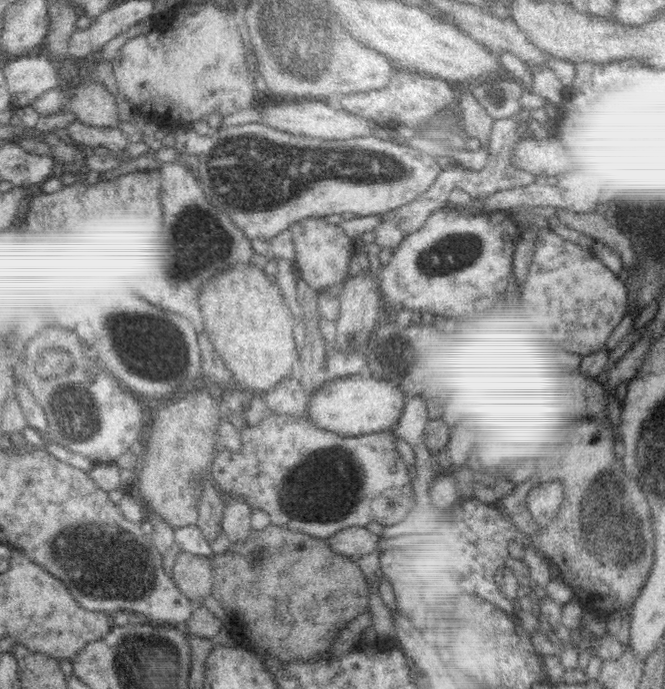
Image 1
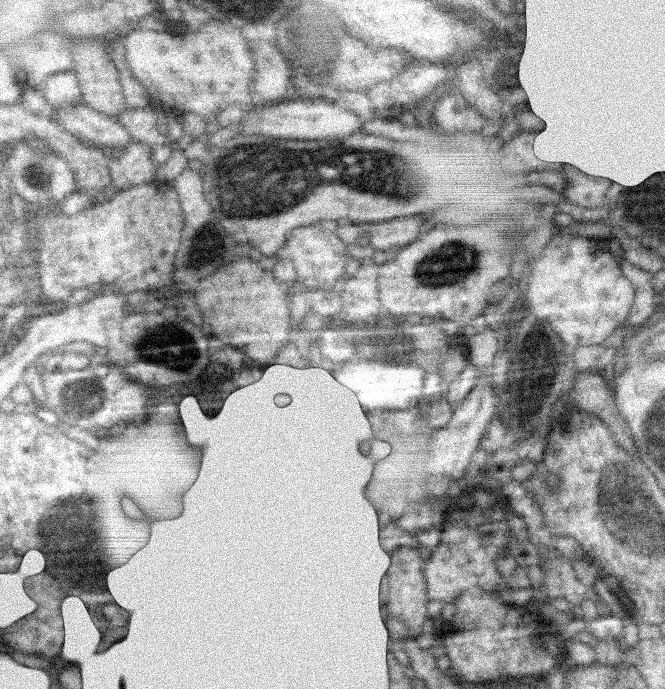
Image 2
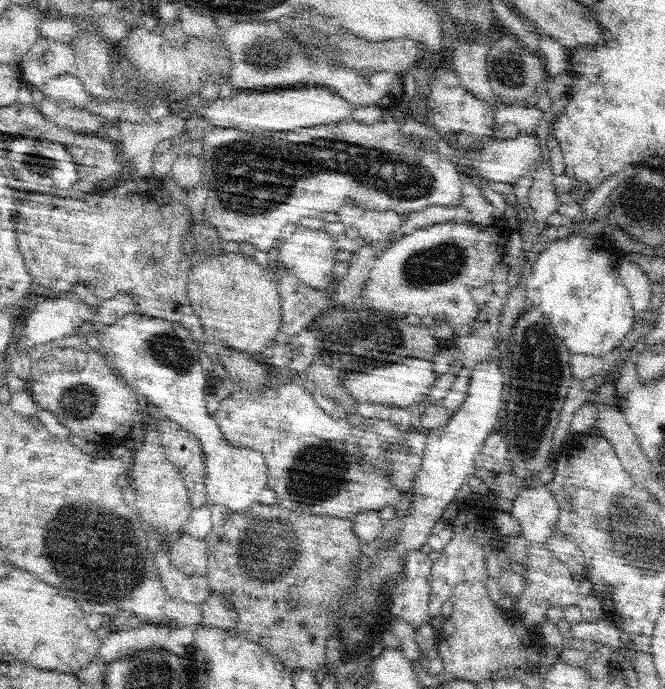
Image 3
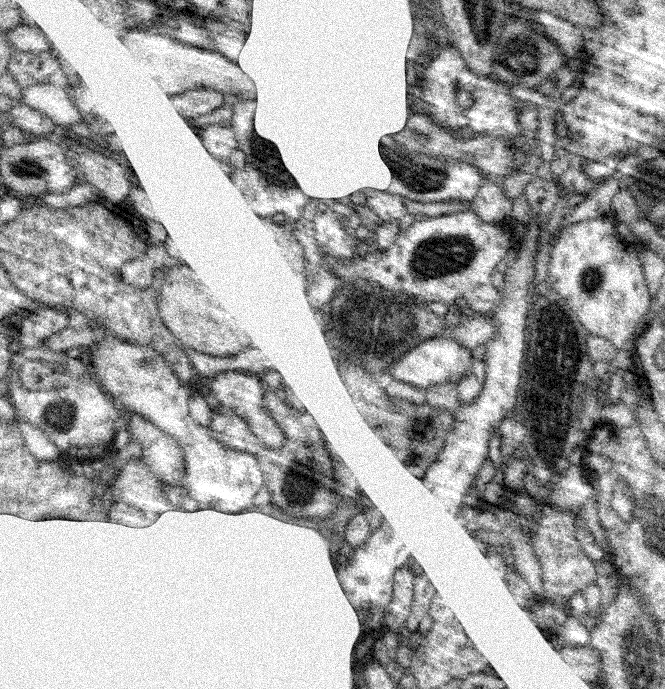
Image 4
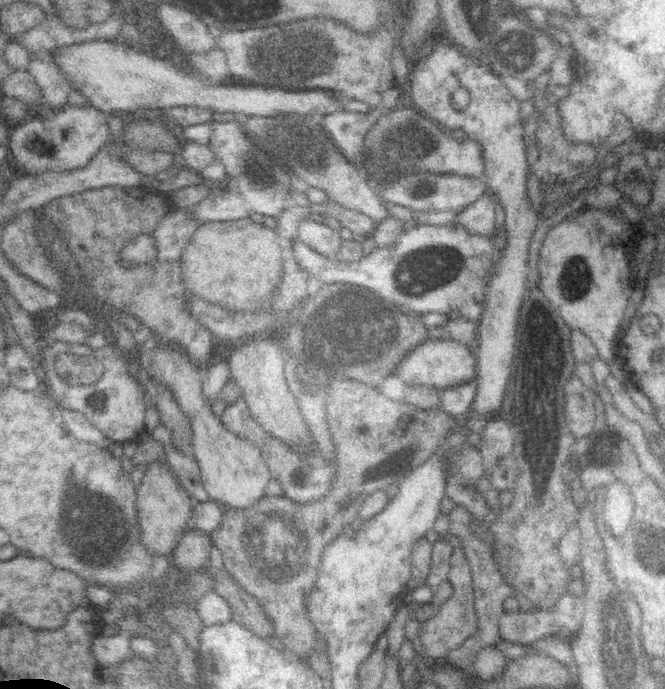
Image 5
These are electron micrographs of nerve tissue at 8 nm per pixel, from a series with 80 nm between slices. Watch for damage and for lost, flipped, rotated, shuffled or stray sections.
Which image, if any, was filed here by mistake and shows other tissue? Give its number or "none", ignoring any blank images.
none

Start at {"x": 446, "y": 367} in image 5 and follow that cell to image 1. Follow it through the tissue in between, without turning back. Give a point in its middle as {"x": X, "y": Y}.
{"x": 345, "y": 407}

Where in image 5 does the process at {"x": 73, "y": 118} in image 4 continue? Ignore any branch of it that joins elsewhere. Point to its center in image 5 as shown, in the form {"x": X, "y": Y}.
{"x": 55, "y": 88}

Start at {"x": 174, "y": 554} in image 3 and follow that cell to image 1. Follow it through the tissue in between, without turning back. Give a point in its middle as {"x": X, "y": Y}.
{"x": 192, "y": 574}

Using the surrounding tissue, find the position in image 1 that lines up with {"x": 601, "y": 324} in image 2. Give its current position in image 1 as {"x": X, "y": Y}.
{"x": 601, "y": 327}

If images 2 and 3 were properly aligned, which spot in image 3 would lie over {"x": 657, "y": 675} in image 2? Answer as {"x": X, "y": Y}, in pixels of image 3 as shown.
{"x": 646, "y": 679}

